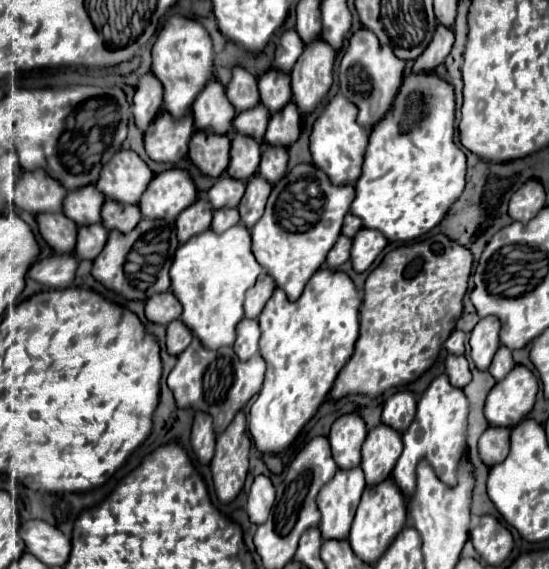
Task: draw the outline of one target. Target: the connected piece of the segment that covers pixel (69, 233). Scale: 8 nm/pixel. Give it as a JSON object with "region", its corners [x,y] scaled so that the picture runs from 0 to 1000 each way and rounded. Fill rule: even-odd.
{"region":[[[75,373],[67,376],[67,397],[71,397],[71,415],[97,436],[97,443],[104,446],[133,443],[140,397],[118,376]]]}

